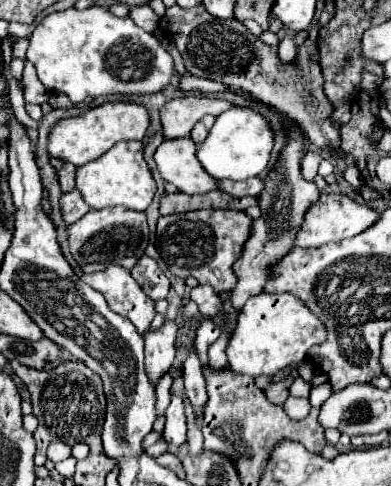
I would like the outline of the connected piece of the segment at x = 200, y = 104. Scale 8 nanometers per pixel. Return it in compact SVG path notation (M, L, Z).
M189 96L189 98L175 98L167 102L161 110L161 126L163 126L163 136L165 138L183 138L189 136L191 128L195 126L197 120L201 120L207 114L219 116L231 108L229 102L225 100L211 100L205 96Z

